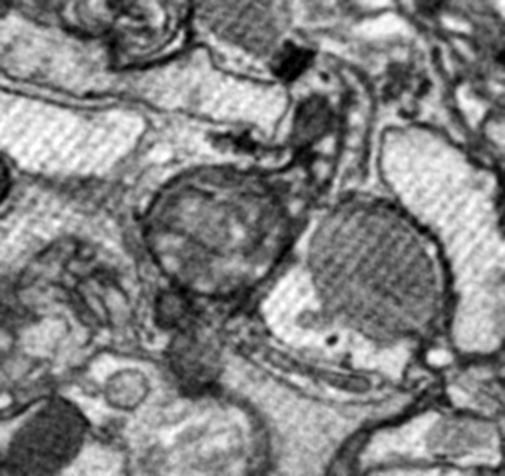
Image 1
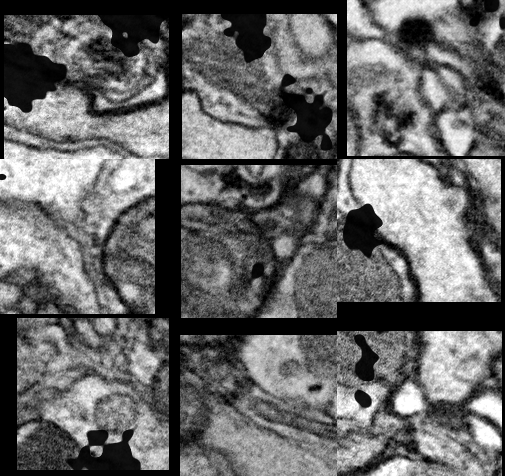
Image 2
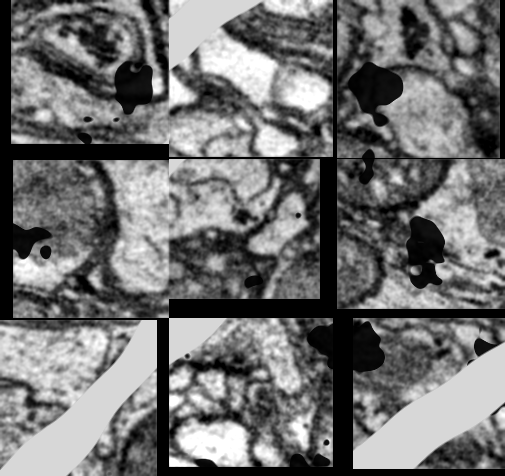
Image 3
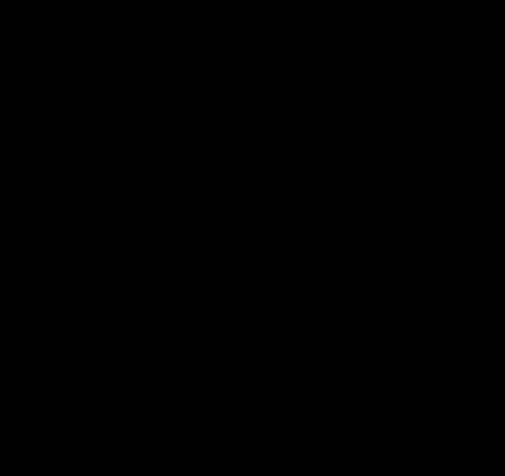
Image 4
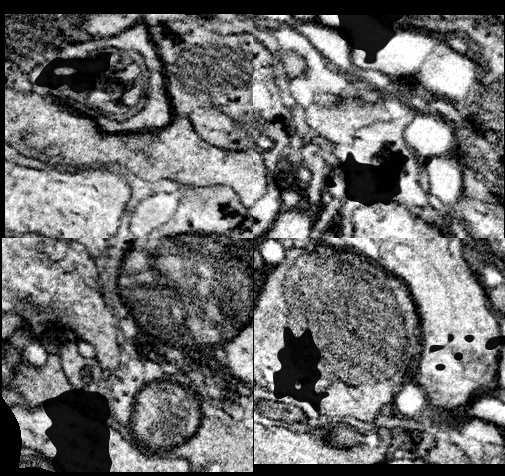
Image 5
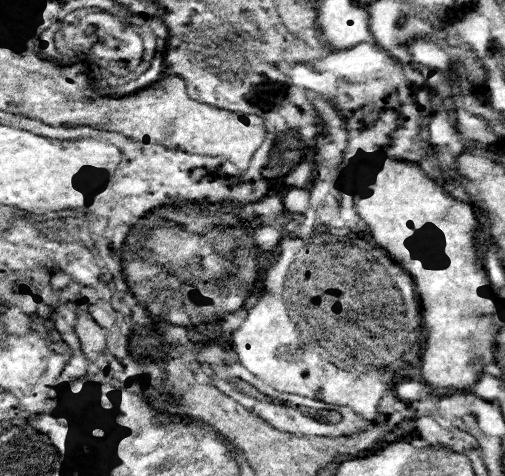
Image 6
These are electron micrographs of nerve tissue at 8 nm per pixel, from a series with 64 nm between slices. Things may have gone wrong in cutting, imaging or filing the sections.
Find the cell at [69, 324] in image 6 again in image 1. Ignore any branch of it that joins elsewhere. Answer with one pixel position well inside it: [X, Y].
[92, 300]

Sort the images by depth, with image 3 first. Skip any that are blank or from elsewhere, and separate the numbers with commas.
3, 5, 2, 1, 6

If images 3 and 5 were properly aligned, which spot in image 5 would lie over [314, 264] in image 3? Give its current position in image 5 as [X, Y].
[324, 254]

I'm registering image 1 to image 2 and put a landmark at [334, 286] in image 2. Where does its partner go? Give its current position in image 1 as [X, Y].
[348, 248]

